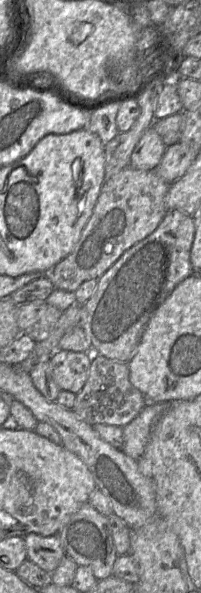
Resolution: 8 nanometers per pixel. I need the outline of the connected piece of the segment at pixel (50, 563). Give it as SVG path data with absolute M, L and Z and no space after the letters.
M35 533L24 537L27 559L44 571L52 573L66 556L59 535L41 536Z

